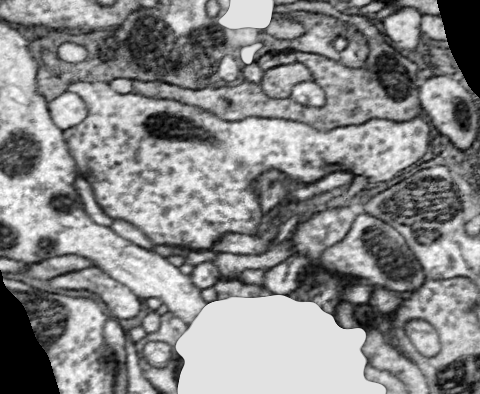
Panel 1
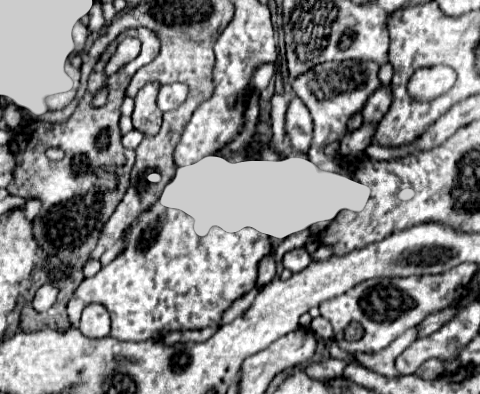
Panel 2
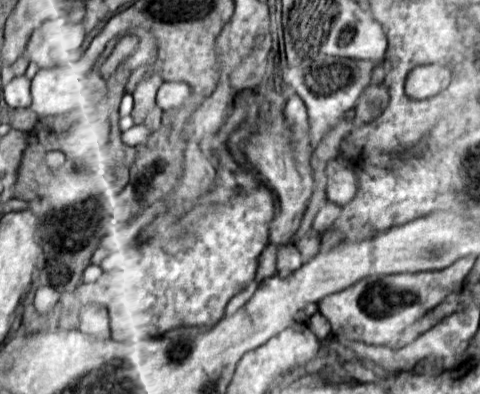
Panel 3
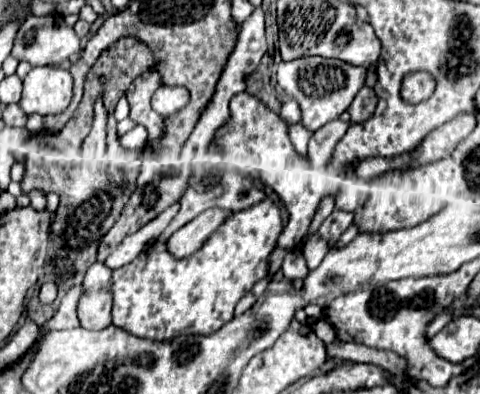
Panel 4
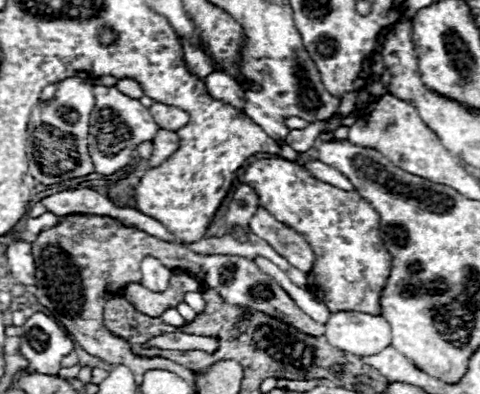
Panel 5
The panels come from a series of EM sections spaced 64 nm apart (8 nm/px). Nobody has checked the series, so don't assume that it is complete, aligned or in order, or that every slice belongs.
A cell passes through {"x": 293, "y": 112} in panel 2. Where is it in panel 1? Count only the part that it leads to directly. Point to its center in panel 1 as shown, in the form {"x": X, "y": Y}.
{"x": 313, "y": 235}

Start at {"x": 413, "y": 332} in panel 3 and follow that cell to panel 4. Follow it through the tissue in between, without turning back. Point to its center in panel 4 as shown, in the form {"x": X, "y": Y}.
{"x": 437, "y": 326}

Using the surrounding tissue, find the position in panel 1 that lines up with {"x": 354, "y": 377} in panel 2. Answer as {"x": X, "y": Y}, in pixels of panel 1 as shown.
{"x": 115, "y": 369}

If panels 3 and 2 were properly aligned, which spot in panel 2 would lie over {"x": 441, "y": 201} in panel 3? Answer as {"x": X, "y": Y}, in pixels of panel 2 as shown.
{"x": 442, "y": 205}

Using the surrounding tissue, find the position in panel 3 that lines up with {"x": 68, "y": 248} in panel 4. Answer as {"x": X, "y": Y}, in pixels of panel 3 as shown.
{"x": 63, "y": 251}

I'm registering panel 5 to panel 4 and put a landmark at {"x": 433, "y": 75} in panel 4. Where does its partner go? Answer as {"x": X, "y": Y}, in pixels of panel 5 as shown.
{"x": 91, "y": 18}

